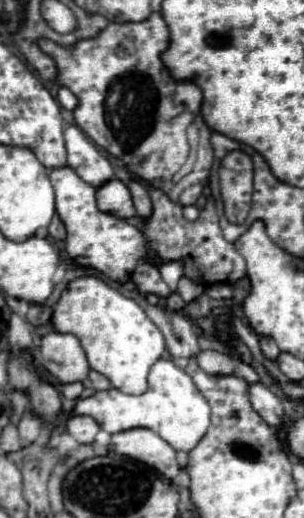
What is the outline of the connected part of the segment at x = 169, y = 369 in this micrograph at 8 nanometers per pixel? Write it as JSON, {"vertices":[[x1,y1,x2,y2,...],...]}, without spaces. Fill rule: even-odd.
{"vertices":[[158,359,148,373,148,391,142,395,126,395,118,389,98,391,92,397,78,399,74,415,90,415,106,433,128,431,130,427,146,427,156,431,176,451,192,451,210,425,210,405,196,389,192,377,172,359]]}

